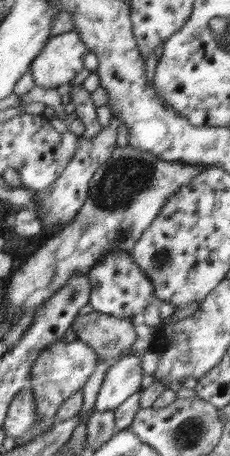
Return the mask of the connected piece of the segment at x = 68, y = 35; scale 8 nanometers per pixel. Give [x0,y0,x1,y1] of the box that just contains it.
[28,29,88,88]

